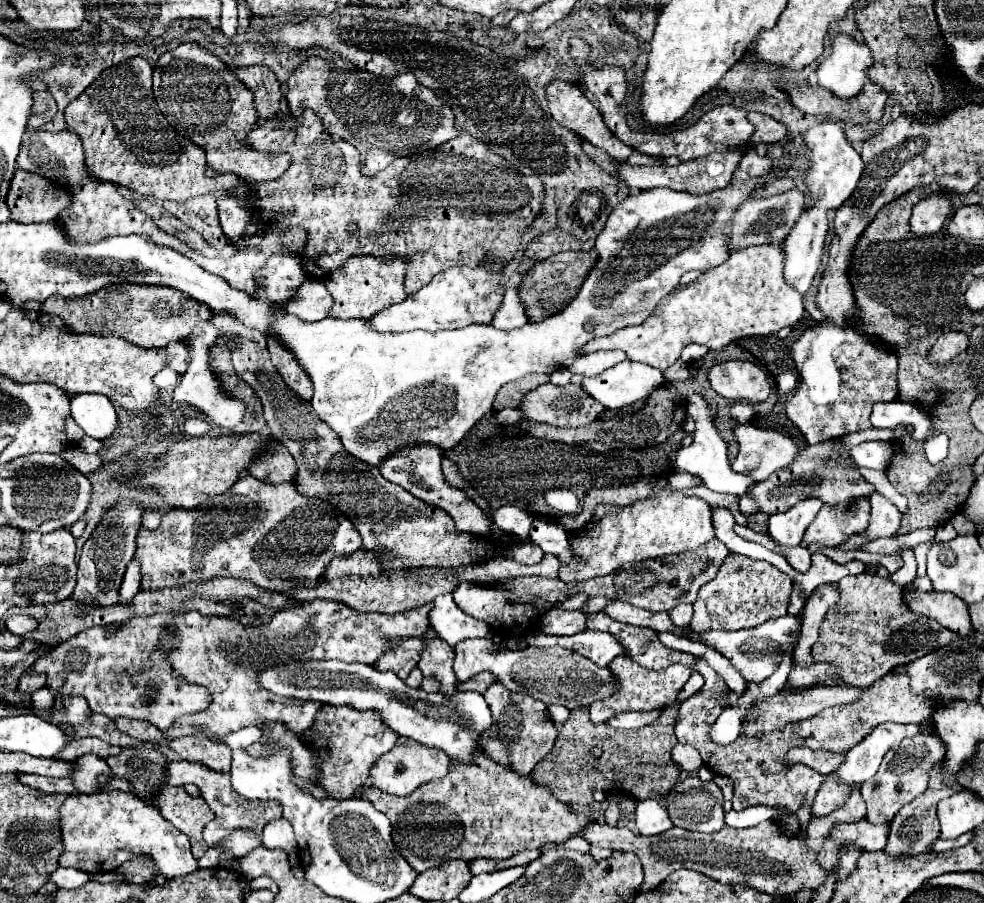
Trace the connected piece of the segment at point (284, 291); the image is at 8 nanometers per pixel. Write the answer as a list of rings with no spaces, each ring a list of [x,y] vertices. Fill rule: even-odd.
[[[270,256],[268,262],[256,270],[260,290],[270,302],[286,302],[306,280],[300,256]]]

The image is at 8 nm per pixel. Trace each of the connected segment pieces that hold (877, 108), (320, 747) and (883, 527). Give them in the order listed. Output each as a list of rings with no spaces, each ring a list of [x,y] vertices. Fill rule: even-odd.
[[[868,82],[864,90],[852,98],[852,100],[838,100],[828,90],[812,88],[812,86],[798,86],[788,90],[788,96],[792,104],[796,104],[798,110],[812,114],[812,116],[826,116],[836,122],[850,122],[850,124],[868,124],[878,122],[884,114],[886,104],[886,92]]]
[[[322,706],[320,712],[314,718],[312,730],[318,732],[318,738],[310,742],[312,754],[316,754],[316,760],[320,762],[320,786],[324,788],[326,796],[330,798],[352,798],[360,786],[366,786],[370,782],[370,768],[376,764],[376,760],[392,750],[394,742],[398,740],[398,734],[390,730],[376,712],[358,712],[350,706]]]
[[[874,492],[870,496],[870,518],[872,524],[868,524],[868,530],[856,538],[848,538],[844,544],[838,546],[838,550],[862,550],[862,546],[870,540],[894,536],[900,528],[902,514],[888,498]]]

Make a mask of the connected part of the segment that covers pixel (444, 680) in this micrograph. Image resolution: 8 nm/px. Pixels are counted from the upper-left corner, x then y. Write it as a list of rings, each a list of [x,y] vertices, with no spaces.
[[[434,638],[434,640],[426,640],[426,648],[420,656],[420,664],[418,668],[422,670],[422,674],[428,678],[436,678],[440,682],[438,692],[440,694],[456,694],[456,686],[458,686],[458,678],[452,670],[452,646],[448,646],[444,640]]]

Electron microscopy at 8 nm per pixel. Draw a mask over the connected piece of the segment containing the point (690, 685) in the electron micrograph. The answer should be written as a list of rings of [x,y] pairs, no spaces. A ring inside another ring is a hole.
[[[692,674],[692,676],[690,676],[690,680],[684,684],[684,690],[680,690],[676,704],[682,704],[688,696],[692,696],[694,692],[698,692],[702,686],[704,686],[704,678],[702,678],[700,674]]]

